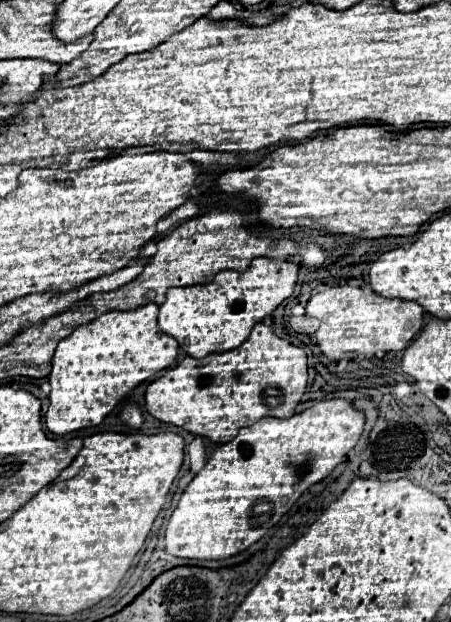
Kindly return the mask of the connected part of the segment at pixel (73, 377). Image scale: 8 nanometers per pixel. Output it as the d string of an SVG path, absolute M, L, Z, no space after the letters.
M148 303L134 311L108 311L76 327L72 335L58 343L52 359L52 373L48 377L52 391L46 411L46 427L54 435L100 425L136 385L174 363L178 343L158 329L156 317L156 303Z

